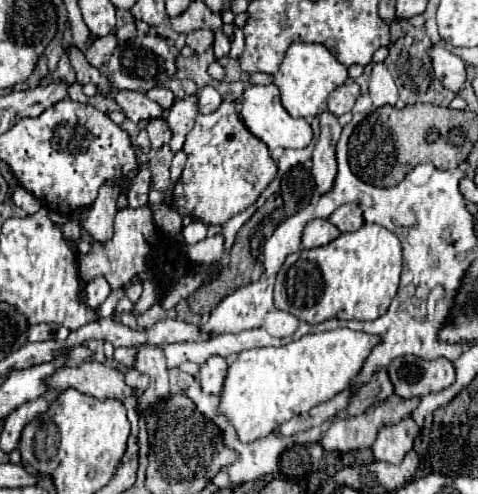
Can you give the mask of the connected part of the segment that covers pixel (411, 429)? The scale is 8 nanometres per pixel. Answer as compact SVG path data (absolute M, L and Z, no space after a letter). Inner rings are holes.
M406 417L396 425L382 425L372 445L374 457L386 463L400 463L404 455L412 449L418 431L420 429L412 417Z

